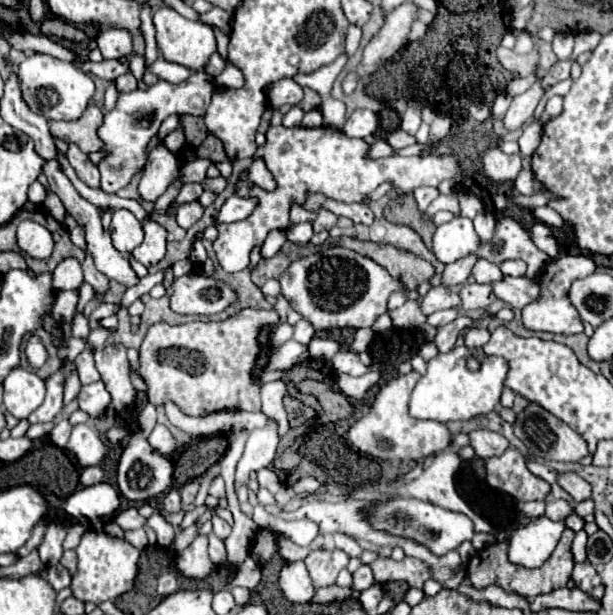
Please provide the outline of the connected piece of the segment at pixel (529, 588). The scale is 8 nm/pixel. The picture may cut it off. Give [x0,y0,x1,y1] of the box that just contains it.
[467,529,573,599]

